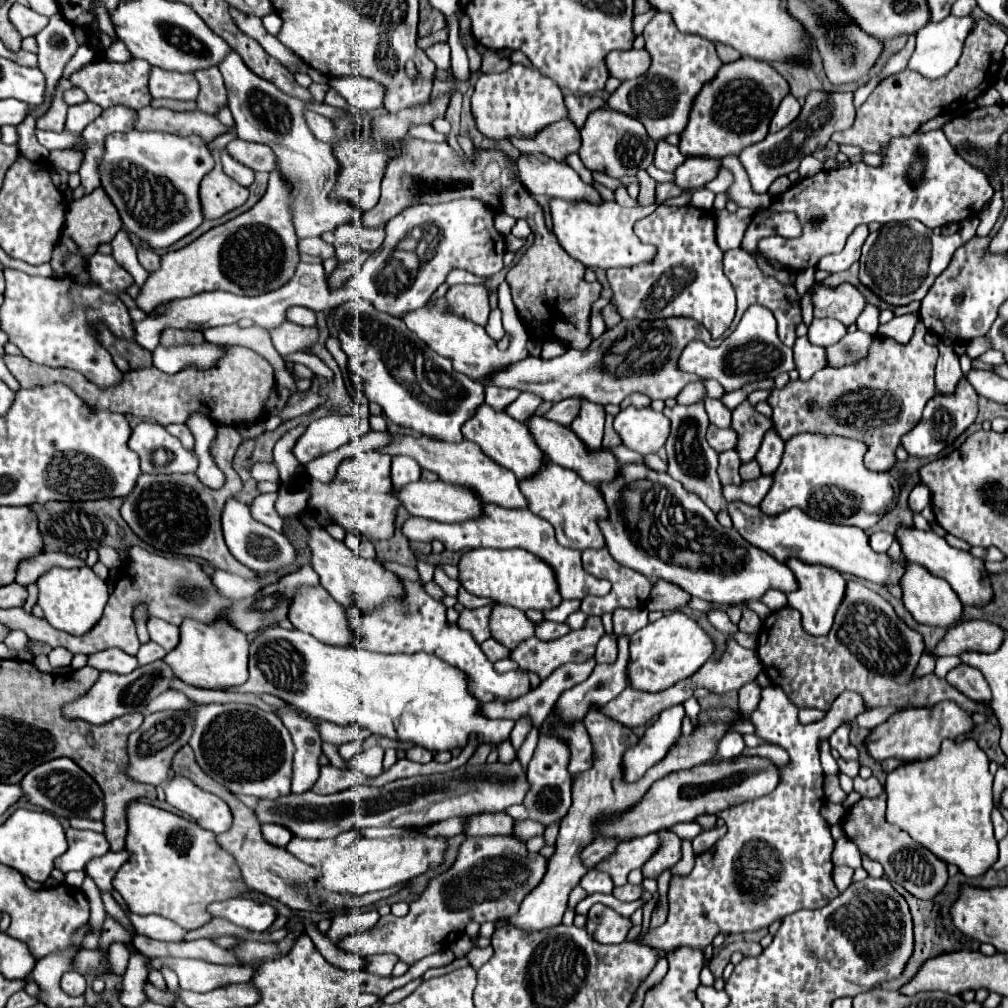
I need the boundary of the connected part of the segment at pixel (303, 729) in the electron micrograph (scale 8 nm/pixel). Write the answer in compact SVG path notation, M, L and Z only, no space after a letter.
M262 694L262 700L272 704L272 706L278 706L282 710L280 718L282 718L284 726L290 730L294 746L296 746L294 774L292 774L292 788L290 790L304 794L316 784L318 772L320 772L318 756L322 754L322 748L320 748L322 740L318 734L318 726L312 724L310 720L294 714L294 712L288 712L284 708L284 702L278 696Z

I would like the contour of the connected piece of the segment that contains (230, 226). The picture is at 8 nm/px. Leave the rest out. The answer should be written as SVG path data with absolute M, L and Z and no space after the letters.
M274 170L270 172L266 194L254 208L208 230L192 244L166 252L166 256L160 258L160 268L154 270L140 288L136 304L142 312L150 314L160 304L200 292L226 290L242 296L266 294L284 286L294 276L298 262L298 236L290 224L290 186L286 186L286 180Z

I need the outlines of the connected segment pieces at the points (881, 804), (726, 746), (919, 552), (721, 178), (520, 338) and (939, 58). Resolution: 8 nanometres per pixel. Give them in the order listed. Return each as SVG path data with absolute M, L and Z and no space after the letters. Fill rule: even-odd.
M880 794L876 798L862 798L844 814L842 830L844 830L846 838L858 846L862 856L868 856L882 864L886 878L890 882L898 882L912 896L930 900L930 896L936 896L948 880L946 864L942 864L942 860L938 860L930 852L926 856L926 848L922 848L922 844L912 840L908 832L886 822L884 814L886 814L886 794ZM926 858L928 858L928 882L926 882Z
M730 732L730 736L726 736L726 740L722 740L722 744L718 746L718 756L720 758L736 758L738 754L742 754L746 748L744 736L740 732Z
M900 524L896 528L896 542L900 544L902 554L908 562L922 564L934 576L944 578L952 586L952 590L958 594L962 604L966 604L966 606L984 606L992 600L992 586L990 586L988 574L984 570L984 562L980 558L974 558L970 552L948 546L948 542L944 538L936 536L934 532L908 528L904 524Z
M722 168L722 172L718 172L718 176L710 184L706 184L706 188L712 190L714 194L718 194L718 192L726 192L732 186L732 182L734 182L732 172L726 170L726 168Z
M502 282L500 284L500 304L502 304L502 320L504 320L504 328L506 328L506 334L512 336L512 344L506 352L500 352L496 348L496 342L490 340L490 336L484 332L482 326L474 324L472 320L464 318L464 316L458 316L454 314L450 308L448 308L448 302L444 298L438 298L432 306L422 306L418 310L412 310L412 312L406 312L402 316L402 320L406 322L406 326L418 334L420 340L424 340L426 344L430 344L430 348L434 352L438 352L440 356L452 360L454 368L470 378L486 378L490 376L490 372L494 372L494 368L502 368L502 364L512 364L514 360L522 360L522 358L528 358L530 352L526 348L526 342L528 342L528 336L526 336L526 330L522 328L522 322L518 320L518 314L516 314L516 308L512 304L512 294L510 294L510 286L508 282Z
M954 16L944 18L938 24L926 24L922 30L916 32L916 48L908 60L908 68L920 72L926 78L940 78L946 76L954 64L958 62L958 56L962 54L962 44L966 40L966 34L974 26L974 20L970 16L958 20Z

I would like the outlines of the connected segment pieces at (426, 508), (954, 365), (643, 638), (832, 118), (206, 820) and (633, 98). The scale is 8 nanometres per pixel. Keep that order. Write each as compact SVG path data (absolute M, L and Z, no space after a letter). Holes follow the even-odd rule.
M442 480L436 482L412 482L406 484L400 490L394 490L394 498L400 500L400 504L408 510L410 516L420 516L420 518L430 518L436 522L462 522L462 520L470 520L480 512L480 500L472 494L466 492L464 488L454 488L452 484L446 484Z
M916 324L910 344L902 346L894 340L874 340L870 356L858 364L844 368L822 368L808 382L788 382L786 388L772 390L768 404L774 408L772 422L778 436L788 442L802 432L822 436L858 438L868 446L864 464L872 472L888 472L896 464L896 448L900 438L910 432L922 418L926 402L934 394L950 396L962 378L960 362L950 340L940 340L938 348L924 342L926 328ZM934 366L936 366L936 392L934 392ZM882 392L882 394L876 394Z
M684 612L662 616L660 620L648 624L646 628L642 628L642 632L636 632L630 638L630 684L646 692L666 690L698 672L698 668L702 668L702 664L712 658L714 650L714 640Z
M812 90L806 96L806 104L802 106L802 112L798 118L788 124L784 130L768 134L762 142L748 146L740 152L740 162L744 164L752 190L756 194L768 192L770 184L778 176L786 176L792 170L798 170L798 160L806 154L814 154L816 150L822 150L830 136L838 130L848 130L854 124L856 108L854 108L854 92L826 92L826 90Z
M180 776L170 778L164 784L164 792L166 792L166 802L178 808L180 812L188 814L190 818L194 818L194 822L200 828L210 830L214 834L226 832L230 828L232 812L228 804L218 796L200 790L198 786L194 786L188 780L182 780Z
M658 12L644 28L642 36L646 40L646 50L652 54L652 66L644 76L636 80L624 80L622 86L610 96L608 108L640 120L646 126L650 138L658 142L668 134L682 132L690 114L690 102L702 84L716 76L722 62L710 40L678 32L672 16L666 12Z

